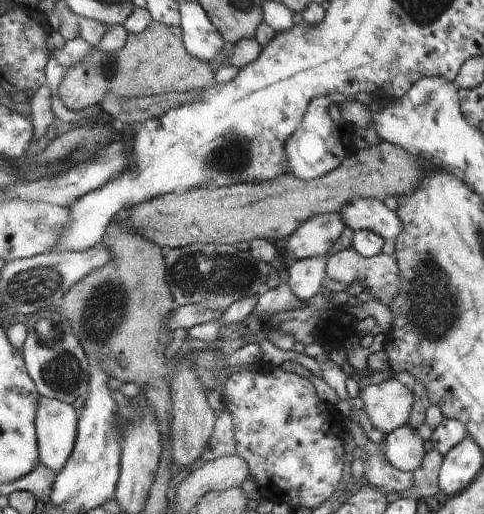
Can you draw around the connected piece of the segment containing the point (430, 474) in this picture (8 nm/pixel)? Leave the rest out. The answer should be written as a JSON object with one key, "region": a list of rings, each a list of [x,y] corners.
{"region":[[[439,451],[426,452],[419,469],[412,471],[413,485],[415,485],[415,487],[411,487],[412,493],[417,493],[419,497],[424,498],[433,497],[441,491],[439,488],[439,469],[441,469],[443,458],[444,456]]]}

